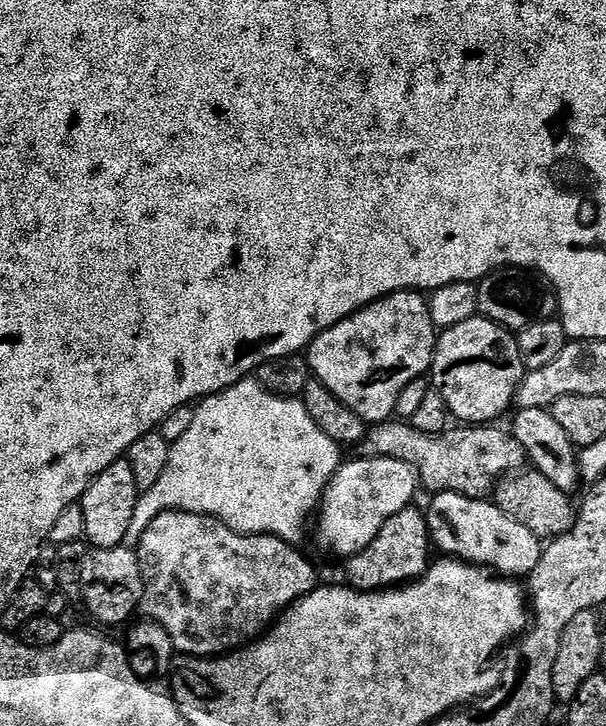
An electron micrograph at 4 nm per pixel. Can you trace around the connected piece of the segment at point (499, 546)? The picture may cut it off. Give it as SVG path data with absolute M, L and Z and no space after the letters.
M438 492L431 499L426 507L428 535L431 543L444 551L441 553L445 557L475 564L504 578L527 578L534 566L538 566L544 553L540 537L514 522L494 502L457 492Z

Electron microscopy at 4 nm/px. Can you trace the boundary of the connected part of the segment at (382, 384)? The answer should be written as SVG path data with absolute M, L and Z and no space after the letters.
M396 292L315 336L306 349L308 370L338 402L354 410L365 425L382 424L393 419L398 394L410 382L429 375L437 339L428 300L418 292Z

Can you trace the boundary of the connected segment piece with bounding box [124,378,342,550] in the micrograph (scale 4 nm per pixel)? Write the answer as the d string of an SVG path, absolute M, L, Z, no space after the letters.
M255 378L239 380L226 390L204 397L195 409L190 430L170 446L170 458L166 470L162 470L162 478L150 490L140 493L124 544L133 550L139 548L150 522L167 512L193 512L212 516L243 536L277 536L287 544L299 545L308 528L308 519L311 516L313 519L324 499L326 486L340 469L341 445L318 430L318 422L310 418L303 399L276 396Z

